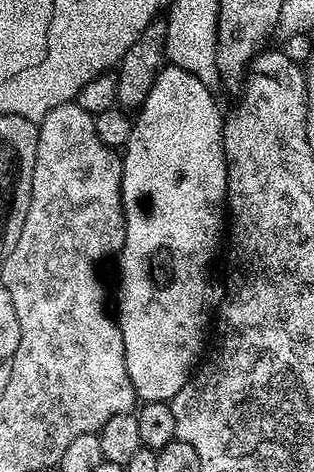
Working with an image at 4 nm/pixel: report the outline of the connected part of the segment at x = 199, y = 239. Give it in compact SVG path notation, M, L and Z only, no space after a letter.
M172 65L162 66L127 131L129 140L125 143L121 160L121 204L125 210L125 240L119 252L121 260L117 263L117 271L121 274L121 288L117 291L115 318L123 337L127 375L131 377L131 385L141 403L169 403L175 397L175 393L179 393L179 389L183 389L183 385L189 383L199 360L206 354L205 326L208 323L210 326L214 322L215 299L220 298L223 293L222 284L213 276L213 258L217 255L217 246L223 243L223 228L227 223L227 161L223 149L225 121L223 110L221 111L213 94L214 88L203 85L203 81L195 77L195 73L187 73L187 69L179 69Z

